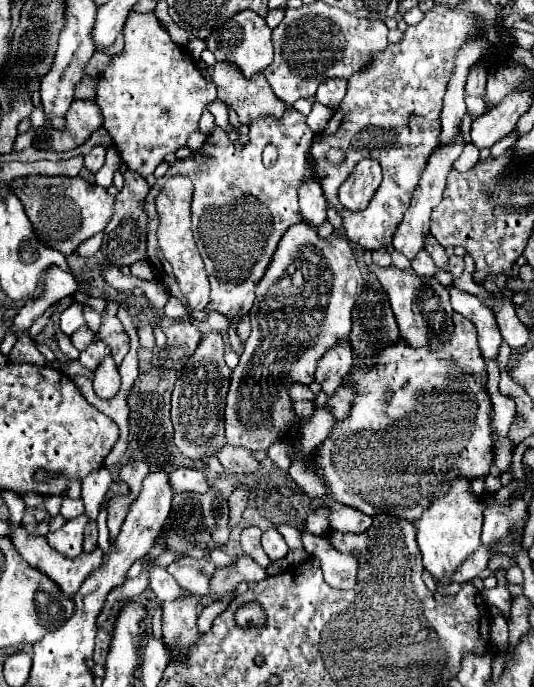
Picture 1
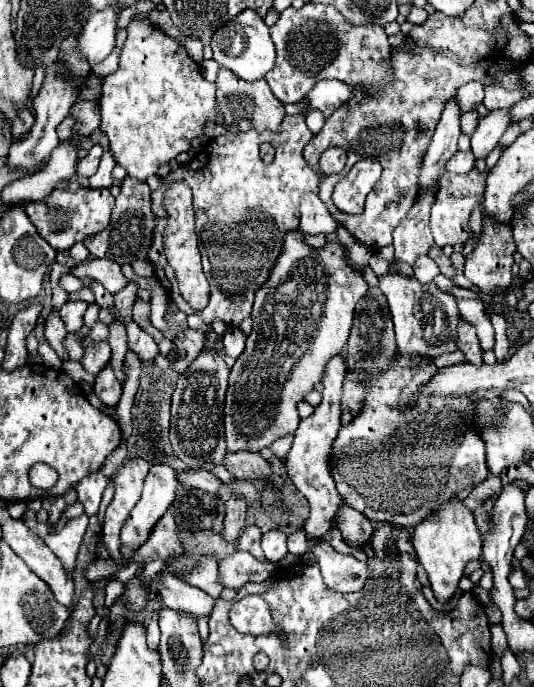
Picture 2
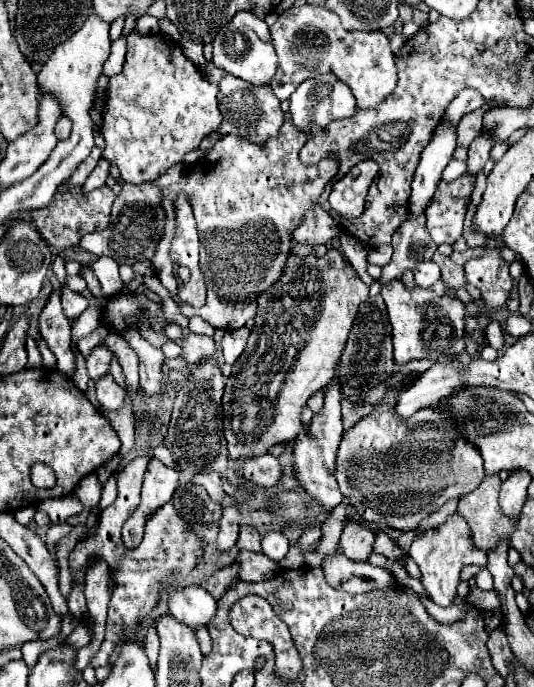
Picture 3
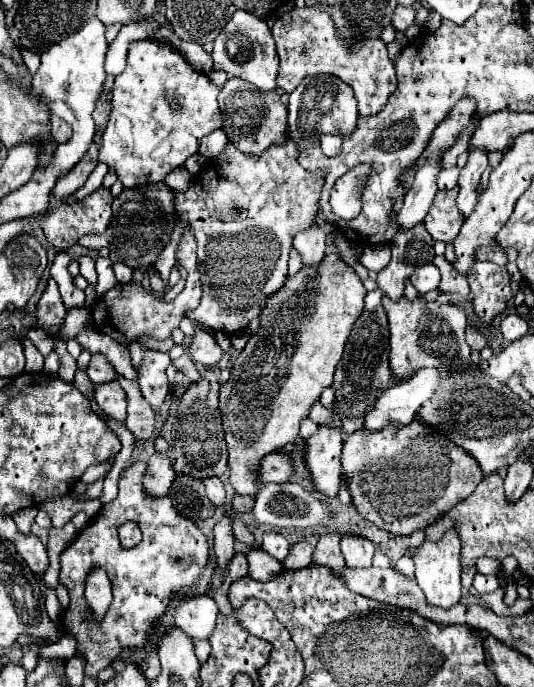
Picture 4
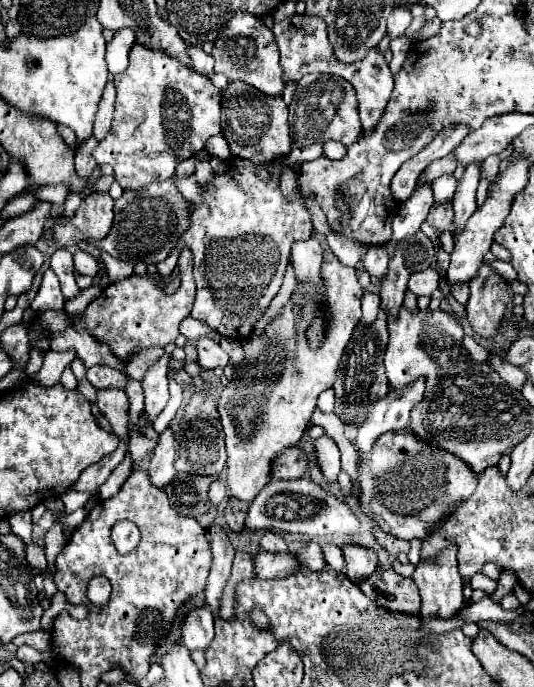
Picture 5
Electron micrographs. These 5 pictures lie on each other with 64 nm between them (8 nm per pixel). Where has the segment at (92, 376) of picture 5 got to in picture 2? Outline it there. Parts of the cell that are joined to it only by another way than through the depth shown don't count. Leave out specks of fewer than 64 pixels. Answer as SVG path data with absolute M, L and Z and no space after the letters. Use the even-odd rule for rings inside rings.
M98 342L98 344L92 344L84 350L84 358L82 358L82 366L88 374L96 376L104 370L104 366L108 364L110 360L110 350L108 350L108 344L106 342Z

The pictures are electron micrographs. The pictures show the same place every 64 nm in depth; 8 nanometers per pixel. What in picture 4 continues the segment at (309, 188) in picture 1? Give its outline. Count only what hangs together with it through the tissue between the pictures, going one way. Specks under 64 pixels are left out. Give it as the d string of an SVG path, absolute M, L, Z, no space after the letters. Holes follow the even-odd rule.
M312 224L312 230L304 230L304 234L296 234L294 248L298 250L304 266L320 264L320 260L326 254L324 252L326 250L326 240L332 232L336 232L336 226L332 226L332 224L326 224L326 226Z

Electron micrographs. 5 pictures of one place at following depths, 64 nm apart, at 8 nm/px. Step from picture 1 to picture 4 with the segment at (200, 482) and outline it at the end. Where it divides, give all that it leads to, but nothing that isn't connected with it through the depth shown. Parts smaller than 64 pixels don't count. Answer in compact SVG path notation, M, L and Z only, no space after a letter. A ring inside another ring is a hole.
M206 478L204 484L206 484L206 494L212 500L212 504L214 506L222 506L224 504L224 496L226 496L222 480L220 478Z

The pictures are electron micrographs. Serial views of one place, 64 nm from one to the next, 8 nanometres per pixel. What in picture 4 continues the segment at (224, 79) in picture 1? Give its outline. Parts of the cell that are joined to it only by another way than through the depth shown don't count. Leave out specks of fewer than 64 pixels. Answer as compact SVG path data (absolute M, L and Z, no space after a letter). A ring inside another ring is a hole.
M230 78L218 96L220 112L222 112L222 130L226 132L228 140L248 156L262 156L272 144L284 146L288 142L288 124L286 124L286 106L280 100L278 92L264 94L256 90L256 86L240 80Z

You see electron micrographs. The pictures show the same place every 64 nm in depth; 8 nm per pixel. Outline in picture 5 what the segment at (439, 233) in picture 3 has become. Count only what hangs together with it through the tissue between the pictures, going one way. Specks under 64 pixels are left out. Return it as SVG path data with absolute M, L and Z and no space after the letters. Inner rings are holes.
M450 204L432 208L430 214L428 214L428 222L430 222L430 226L434 230L439 230L441 234L449 232L453 235L454 226L452 224L452 208L450 208Z

